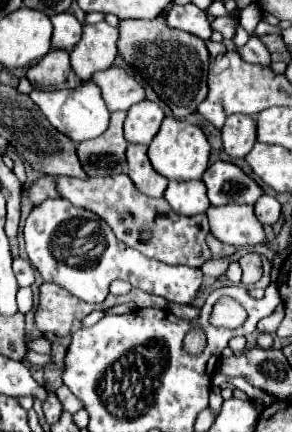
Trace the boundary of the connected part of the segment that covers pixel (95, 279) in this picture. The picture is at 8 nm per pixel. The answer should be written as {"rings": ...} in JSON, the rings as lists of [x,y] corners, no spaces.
{"rings":[[[46,199],[36,205],[24,225],[26,253],[30,263],[42,275],[44,281],[66,287],[72,295],[88,303],[102,303],[108,295],[108,285],[114,279],[128,281],[146,293],[164,297],[170,303],[192,305],[198,289],[202,287],[202,271],[154,261],[138,253],[136,249],[124,245],[116,239],[110,225],[102,221],[96,213],[74,207],[66,199]]]}

